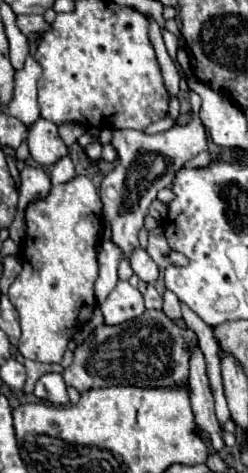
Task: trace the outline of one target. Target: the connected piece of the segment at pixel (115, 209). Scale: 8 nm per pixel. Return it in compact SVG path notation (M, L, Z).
M194 91L189 92L193 118L186 126L172 126L160 134L144 134L138 130L112 130L112 146L120 156L120 164L102 180L102 218L112 226L112 242L120 248L124 258L130 258L138 246L138 232L144 226L144 214L156 198L158 190L168 188L176 170L196 154L206 150L206 130L198 118L201 98Z

